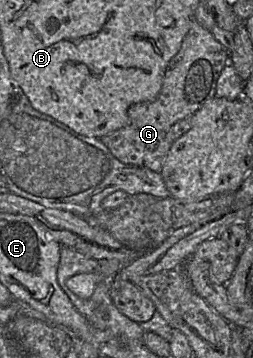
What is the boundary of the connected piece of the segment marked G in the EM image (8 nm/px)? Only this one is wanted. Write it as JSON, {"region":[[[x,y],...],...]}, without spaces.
{"region":[[[192,22],[180,50],[168,63],[156,99],[130,106],[127,125],[100,140],[122,163],[160,173],[165,157],[175,141],[172,126],[191,117],[204,103],[216,97],[217,80],[228,63],[228,53],[211,32]]]}

